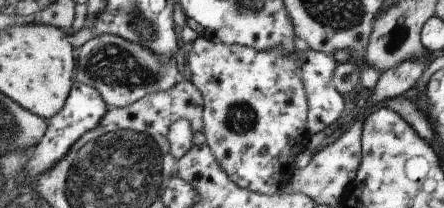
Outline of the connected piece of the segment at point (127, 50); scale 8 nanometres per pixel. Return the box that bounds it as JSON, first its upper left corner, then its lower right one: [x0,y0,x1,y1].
[75,34,180,108]

